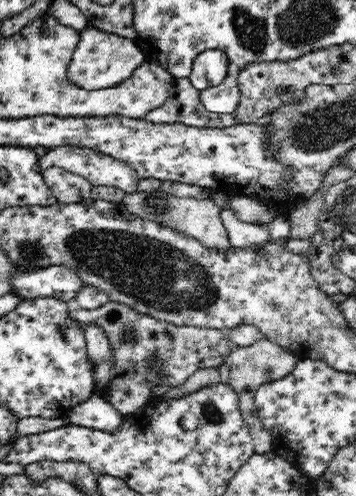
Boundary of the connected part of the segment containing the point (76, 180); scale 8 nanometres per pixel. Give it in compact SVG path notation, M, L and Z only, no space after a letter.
M56 166L49 167L42 173L58 202L79 203L90 199L93 186L83 176Z

